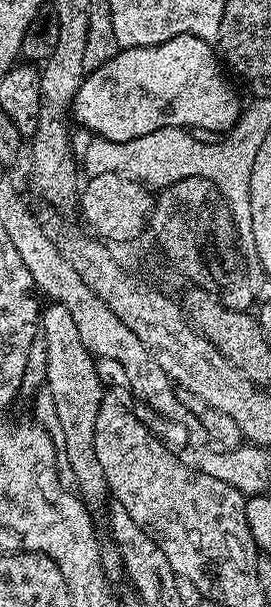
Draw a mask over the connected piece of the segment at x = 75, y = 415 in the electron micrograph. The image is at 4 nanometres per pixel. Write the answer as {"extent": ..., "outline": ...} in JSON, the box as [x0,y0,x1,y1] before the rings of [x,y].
{"extent":[40,303,108,506],"outline":[[[57,303],[48,305],[40,313],[40,329],[45,336],[48,351],[48,395],[54,401],[56,419],[60,419],[60,427],[64,431],[64,455],[68,455],[68,463],[72,463],[72,471],[76,474],[77,492],[94,506],[102,500],[105,502],[108,497],[104,467],[100,467],[100,459],[96,459],[96,411],[100,411],[104,396],[102,381],[98,378],[95,358],[81,342],[71,312]]]}

